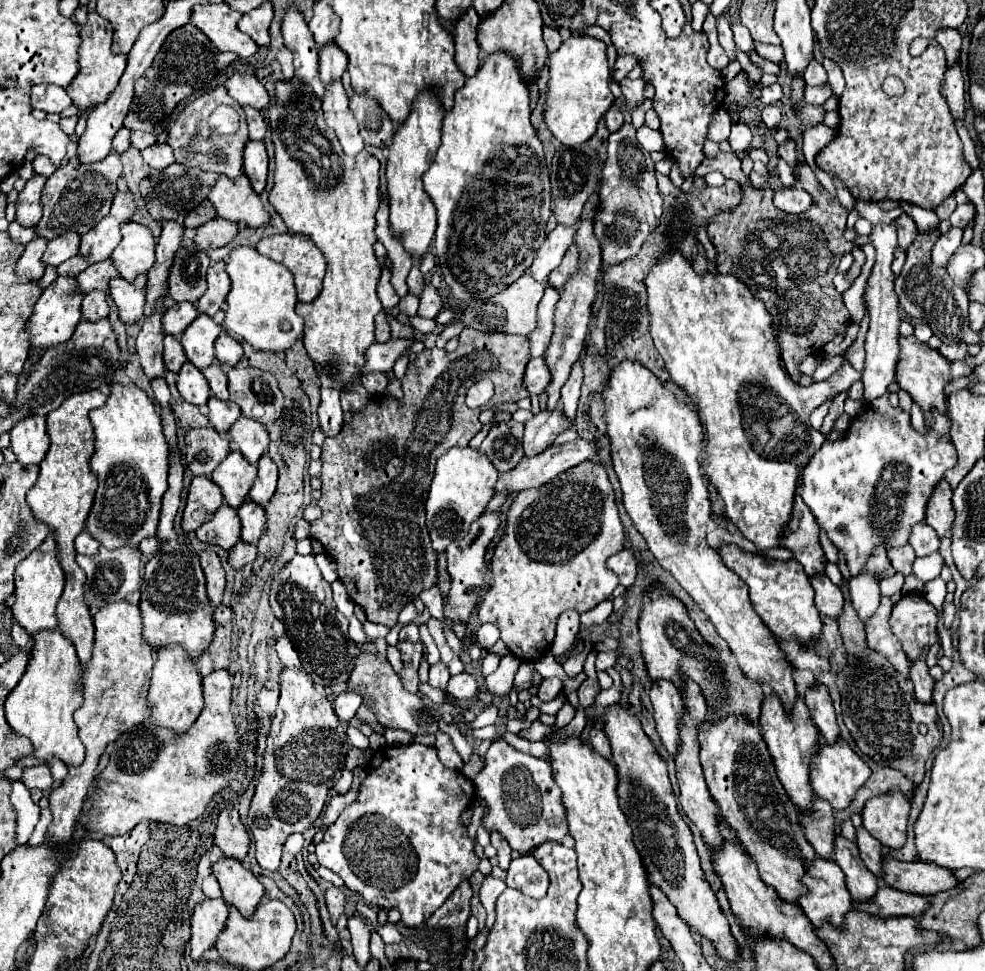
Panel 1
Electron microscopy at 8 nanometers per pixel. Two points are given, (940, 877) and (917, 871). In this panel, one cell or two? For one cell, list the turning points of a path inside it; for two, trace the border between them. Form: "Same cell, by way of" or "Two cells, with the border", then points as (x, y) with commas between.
Same cell, by way of (929, 875)

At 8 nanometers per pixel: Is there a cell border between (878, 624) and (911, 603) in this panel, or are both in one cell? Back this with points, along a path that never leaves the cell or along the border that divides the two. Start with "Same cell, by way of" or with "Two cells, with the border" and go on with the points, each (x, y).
Two cells, with the border (894, 604), (889, 619), (890, 628), (894, 632), (895, 637), (898, 637), (898, 640), (902, 643), (904, 652), (911, 663)

